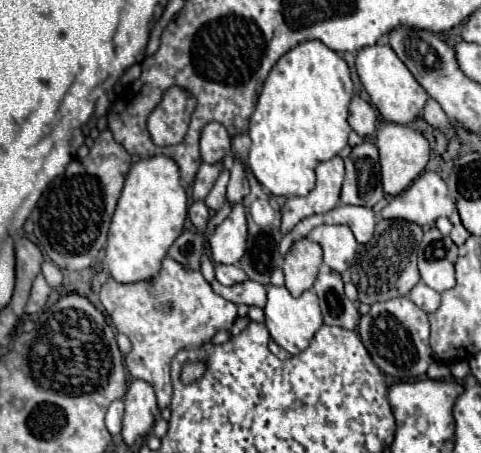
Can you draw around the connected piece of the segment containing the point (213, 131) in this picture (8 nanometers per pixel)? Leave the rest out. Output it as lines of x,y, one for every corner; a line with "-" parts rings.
208,122
202,128
200,154
202,154
202,160
208,164
220,162
222,158
230,156
230,136
220,122

